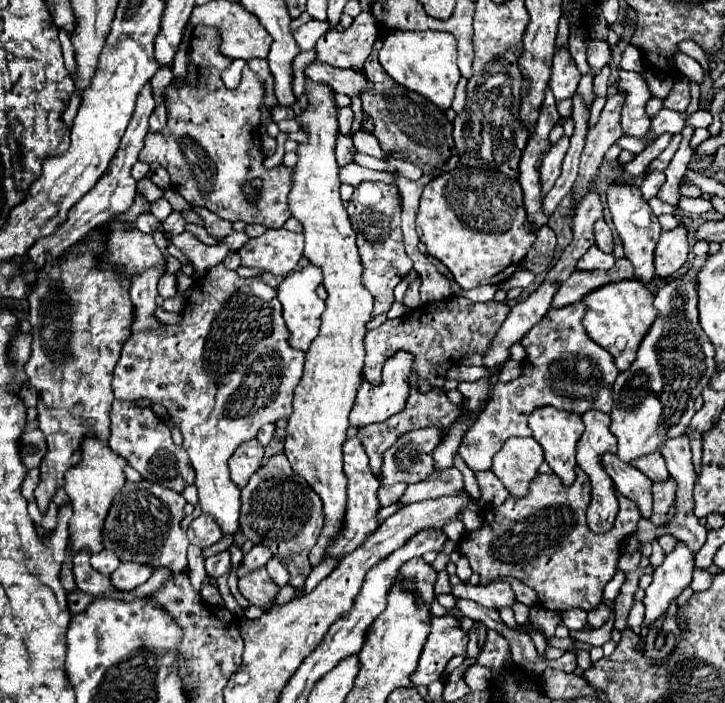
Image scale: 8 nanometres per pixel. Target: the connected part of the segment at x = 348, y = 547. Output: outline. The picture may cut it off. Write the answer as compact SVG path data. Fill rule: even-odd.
M351 438L343 444L343 460L345 460L345 474L349 480L347 486L347 508L345 508L345 516L343 516L343 528L341 528L341 536L337 536L337 540L331 542L329 550L325 552L325 558L333 558L333 560L341 560L343 556L347 556L351 550L355 550L367 536L367 532L373 532L379 526L377 520L377 512L379 512L379 500L377 500L377 488L379 488L379 480L375 476L371 476L373 472L369 470L369 460L367 454L363 450L363 444L357 438Z

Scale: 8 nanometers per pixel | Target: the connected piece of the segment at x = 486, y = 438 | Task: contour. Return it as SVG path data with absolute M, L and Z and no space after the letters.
M581 300L563 308L551 308L547 316L535 324L535 328L531 328L531 332L521 340L521 346L527 352L521 376L511 382L499 380L499 384L495 384L491 404L487 404L459 446L459 456L473 472L489 470L493 454L501 450L505 440L513 436L531 436L525 418L535 408L553 406L575 414L583 414L587 410L601 410L607 414L611 412L611 386L619 370L613 364L613 356L587 336L581 324L585 310L587 304Z

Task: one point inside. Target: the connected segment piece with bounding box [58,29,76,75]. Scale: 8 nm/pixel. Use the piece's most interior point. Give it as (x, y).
(67, 49)

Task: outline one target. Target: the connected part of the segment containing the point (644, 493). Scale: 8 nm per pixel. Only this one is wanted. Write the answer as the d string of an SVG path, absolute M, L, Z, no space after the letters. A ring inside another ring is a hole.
M603 454L603 468L607 470L607 474L611 476L611 480L615 482L615 488L621 496L633 500L639 508L641 518L651 518L651 508L653 508L653 496L651 496L651 486L653 482L647 480L647 476L643 476L637 468L633 468L631 464L627 466L625 462L621 462L615 454Z

